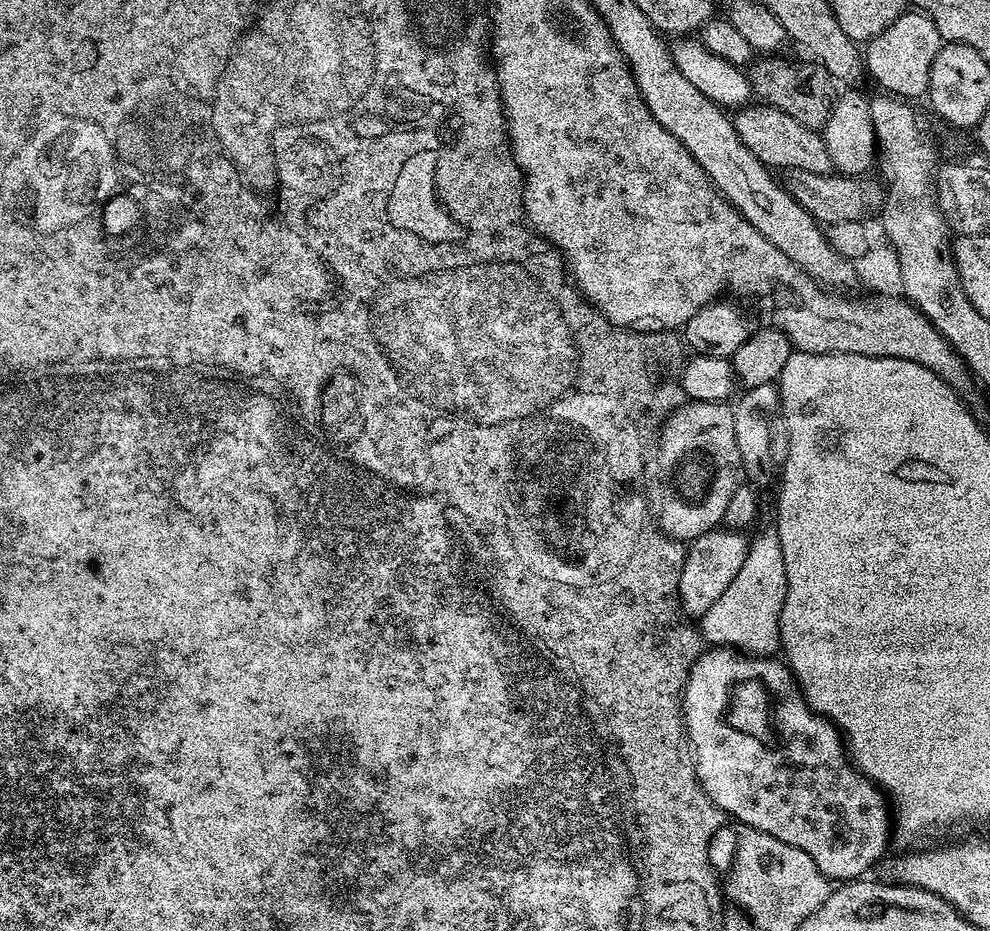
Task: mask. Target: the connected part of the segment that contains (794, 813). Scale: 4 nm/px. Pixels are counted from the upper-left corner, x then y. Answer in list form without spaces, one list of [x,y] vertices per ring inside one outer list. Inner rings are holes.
[[[712,646],[701,651],[699,658],[692,664],[692,669],[688,671],[688,681],[684,684],[684,695],[682,697],[682,711],[684,713],[684,731],[688,734],[688,743],[692,745],[694,759],[696,761],[696,777],[700,779],[700,785],[704,788],[704,793],[720,807],[725,817],[741,820],[741,825],[757,828],[774,838],[778,842],[786,842],[790,846],[798,846],[798,850],[806,850],[810,858],[814,858],[814,864],[826,874],[833,882],[847,882],[863,877],[867,868],[875,869],[880,861],[885,859],[889,851],[890,844],[890,804],[885,793],[877,788],[868,777],[857,772],[850,763],[850,757],[846,751],[845,741],[842,733],[831,720],[828,720],[820,713],[812,711],[810,718],[820,717],[820,722],[826,722],[826,726],[820,726],[820,748],[830,750],[830,756],[826,760],[828,770],[822,770],[822,774],[838,776],[840,774],[840,784],[830,784],[830,790],[812,790],[804,788],[800,784],[794,784],[794,778],[790,772],[778,772],[774,774],[772,768],[764,768],[762,760],[770,760],[772,754],[780,752],[780,746],[792,744],[786,736],[792,736],[792,730],[778,730],[778,740],[772,746],[762,744],[760,740],[736,736],[730,728],[726,728],[720,722],[720,710],[722,710],[722,696],[720,696],[720,686],[732,680],[740,678],[756,678],[760,676],[766,682],[774,682],[776,688],[782,692],[782,696],[788,700],[798,700],[802,706],[808,706],[804,701],[804,693],[800,690],[792,669],[788,667],[783,659],[773,658],[771,655],[751,655],[733,647]]]

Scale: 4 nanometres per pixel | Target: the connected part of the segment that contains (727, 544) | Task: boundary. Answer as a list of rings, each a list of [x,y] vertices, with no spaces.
[[[720,526],[702,534],[687,545],[682,574],[678,578],[678,590],[680,591],[680,607],[689,617],[704,616],[742,570],[750,543],[749,537],[744,537],[744,535],[743,531],[729,530],[727,527]]]

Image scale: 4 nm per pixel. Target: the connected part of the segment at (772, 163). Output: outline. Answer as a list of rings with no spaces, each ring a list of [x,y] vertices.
[[[767,102],[753,103],[743,110],[737,111],[734,116],[736,133],[738,138],[769,169],[784,168],[783,170],[806,170],[807,172],[822,172],[825,174],[833,171],[834,165],[823,135],[817,129],[802,126],[790,114],[786,114],[781,108]]]

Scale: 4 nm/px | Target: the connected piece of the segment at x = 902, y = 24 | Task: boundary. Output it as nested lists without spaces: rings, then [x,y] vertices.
[[[905,10],[882,34],[867,41],[862,52],[862,62],[867,75],[881,84],[885,93],[896,98],[923,97],[930,82],[930,66],[940,53],[942,37],[936,23],[919,10]]]

